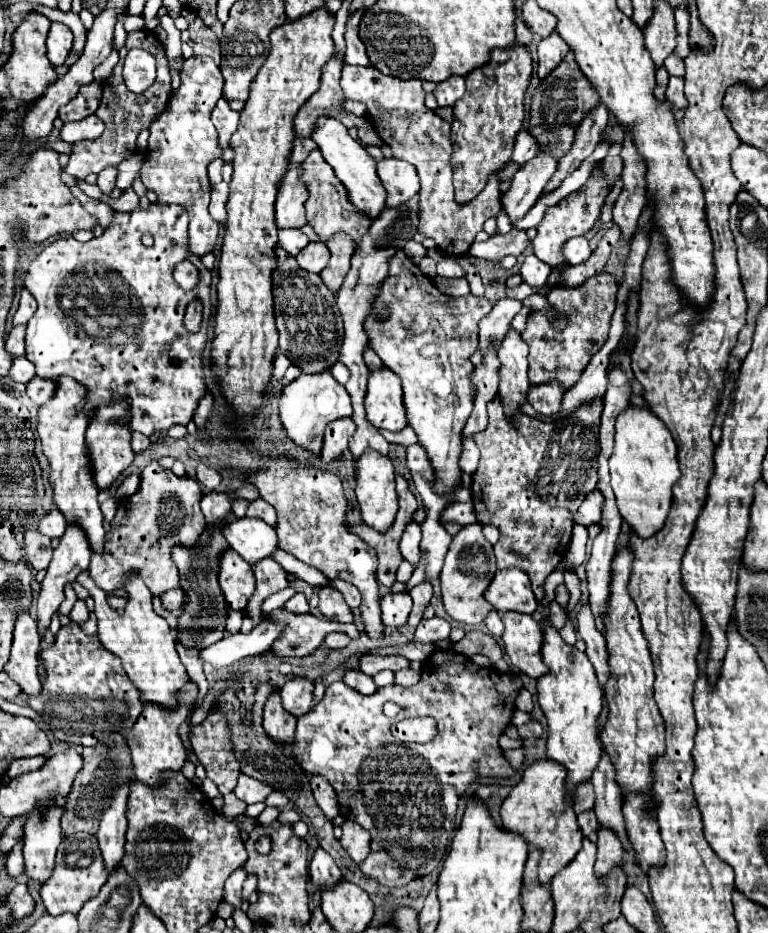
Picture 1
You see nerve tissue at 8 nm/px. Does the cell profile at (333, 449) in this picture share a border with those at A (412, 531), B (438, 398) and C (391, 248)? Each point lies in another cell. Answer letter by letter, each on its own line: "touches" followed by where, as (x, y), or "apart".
A: apart
B: apart
C: touches (353, 434)

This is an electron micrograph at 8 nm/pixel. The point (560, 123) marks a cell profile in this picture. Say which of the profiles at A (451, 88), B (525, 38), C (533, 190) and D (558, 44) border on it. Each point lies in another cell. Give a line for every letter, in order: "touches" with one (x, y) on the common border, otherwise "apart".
A: apart
B: apart
C: touches (551, 153)
D: touches (557, 66)

